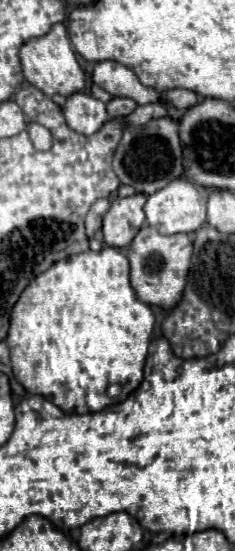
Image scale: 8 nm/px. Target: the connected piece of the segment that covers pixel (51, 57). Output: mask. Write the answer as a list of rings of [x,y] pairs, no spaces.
[[[62,23],[54,25],[48,35],[26,41],[20,47],[20,65],[22,65],[24,79],[30,85],[34,85],[36,89],[44,91],[44,95],[48,95],[48,97],[52,97],[56,93],[68,97],[76,91],[82,91],[84,83],[86,83],[84,81],[84,71],[80,69],[80,65],[76,61],[76,55],[70,47],[70,39],[66,35],[66,27]]]

